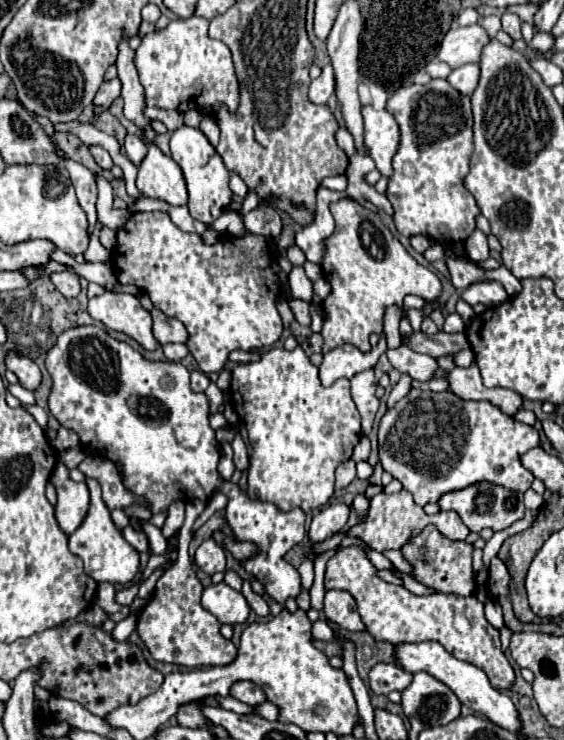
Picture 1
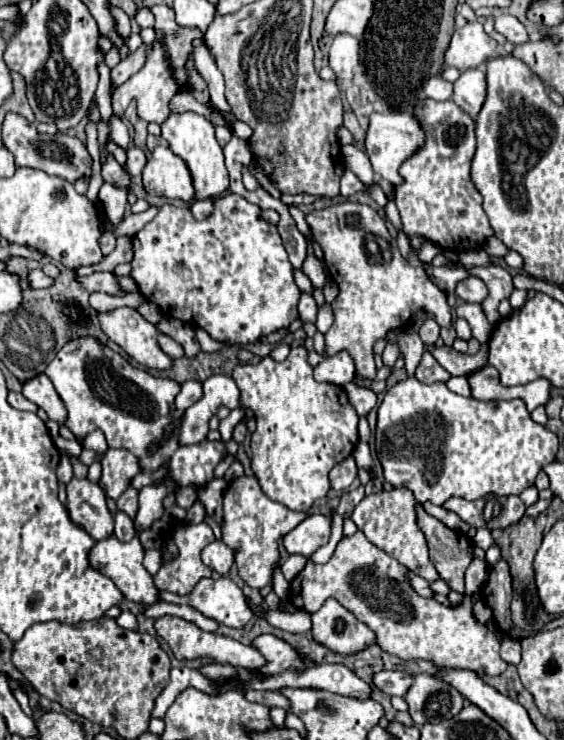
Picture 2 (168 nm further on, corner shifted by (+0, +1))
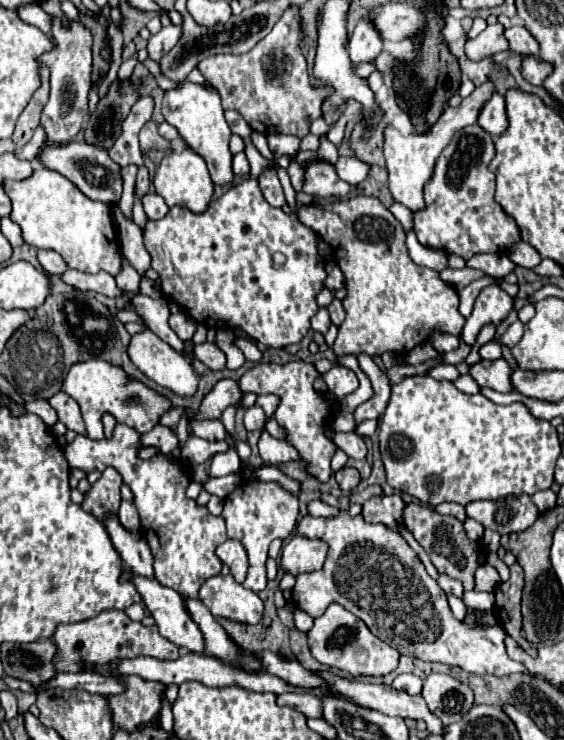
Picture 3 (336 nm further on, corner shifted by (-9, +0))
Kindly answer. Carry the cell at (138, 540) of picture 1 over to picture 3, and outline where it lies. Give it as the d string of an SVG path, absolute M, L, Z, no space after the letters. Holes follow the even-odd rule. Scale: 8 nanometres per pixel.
M123 500L117 516L119 516L119 522L123 524L125 530L129 530L131 534L141 532L141 520L139 520L139 514L137 514L137 508L135 508L133 502L125 502Z

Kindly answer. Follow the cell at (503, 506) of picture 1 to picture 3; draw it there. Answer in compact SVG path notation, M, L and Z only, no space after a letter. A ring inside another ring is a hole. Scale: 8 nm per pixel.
M527 494L505 496L499 500L471 502L465 508L469 518L483 524L483 528L497 530L499 534L521 532L529 528L539 516L537 506L531 502Z

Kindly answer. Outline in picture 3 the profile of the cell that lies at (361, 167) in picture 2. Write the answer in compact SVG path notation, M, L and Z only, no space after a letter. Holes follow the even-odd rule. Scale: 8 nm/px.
M393 202L391 206L389 206L389 210L391 210L391 214L403 224L403 228L405 230L411 230L413 228L413 212L411 210L407 210L403 204L399 204L399 202Z

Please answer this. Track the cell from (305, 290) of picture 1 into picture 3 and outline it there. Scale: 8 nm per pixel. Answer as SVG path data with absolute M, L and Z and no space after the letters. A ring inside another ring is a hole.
M319 308L317 314L311 318L311 328L317 330L317 332L321 332L321 334L327 332L329 324L331 324L331 320L329 320L329 312L327 312L327 308Z

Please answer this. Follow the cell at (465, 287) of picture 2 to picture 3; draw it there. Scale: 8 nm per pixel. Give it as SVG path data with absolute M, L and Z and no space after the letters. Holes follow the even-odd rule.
M485 286L477 300L475 300L475 306L473 306L473 312L471 316L467 318L465 326L463 326L463 332L461 332L461 338L467 342L467 344L473 344L475 342L475 336L477 332L493 322L493 324L499 324L501 320L507 318L507 314L511 312L513 308L513 298L503 292L499 286Z

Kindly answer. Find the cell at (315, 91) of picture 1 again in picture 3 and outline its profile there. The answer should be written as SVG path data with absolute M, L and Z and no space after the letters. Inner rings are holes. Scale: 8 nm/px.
M361 20L347 44L347 54L351 58L353 64L363 64L363 62L371 62L377 58L377 54L381 52L381 36L379 32L375 32L375 28L371 28L369 20Z

